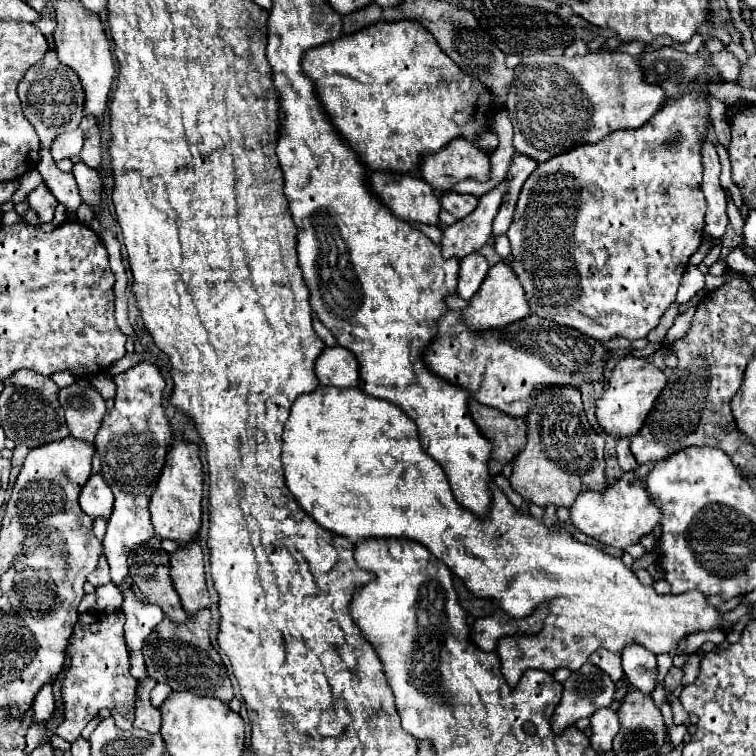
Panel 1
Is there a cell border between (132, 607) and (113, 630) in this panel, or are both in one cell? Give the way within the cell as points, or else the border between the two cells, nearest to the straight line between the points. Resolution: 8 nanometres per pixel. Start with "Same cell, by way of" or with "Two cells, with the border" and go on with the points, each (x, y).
Two cells, with the border (121, 611), (126, 617), (124, 634), (127, 640), (128, 652), (130, 653), (130, 672), (135, 677), (137, 683)

